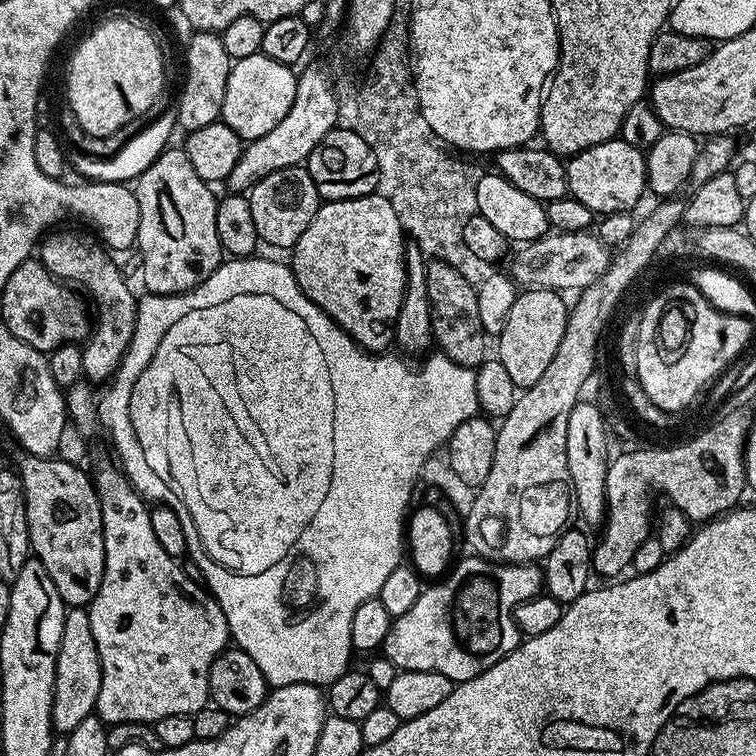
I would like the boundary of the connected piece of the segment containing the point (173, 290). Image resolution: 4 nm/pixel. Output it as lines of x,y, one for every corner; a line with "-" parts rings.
168,146
146,171
134,180
134,191
138,202
138,234
135,247
144,255
144,284
154,296
179,297
195,290
222,263
222,249
216,229
216,205
218,196
211,192
209,181
194,174
190,158
186,158
183,147

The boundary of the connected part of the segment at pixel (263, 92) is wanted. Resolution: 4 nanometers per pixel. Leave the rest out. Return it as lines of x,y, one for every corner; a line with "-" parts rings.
263,54
235,61
226,82
220,120
245,142
262,138
262,134
270,134
270,130
286,118
294,102
296,77
297,73
289,65
274,62
274,58

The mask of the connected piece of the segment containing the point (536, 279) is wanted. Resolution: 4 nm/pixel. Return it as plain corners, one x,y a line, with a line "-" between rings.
550,232
527,241
514,256
509,275
524,288
548,288
552,291
579,292
605,273
611,264
611,251
592,232

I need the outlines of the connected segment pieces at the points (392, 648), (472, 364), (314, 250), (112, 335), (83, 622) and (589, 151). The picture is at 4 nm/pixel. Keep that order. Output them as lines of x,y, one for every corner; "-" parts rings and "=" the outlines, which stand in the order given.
468,554
465,560
457,559
451,565
450,571
443,578
437,579
433,588
425,587
420,593
418,602
414,602
414,606
410,606
410,610
406,610
406,614
395,617
390,626
390,634
386,634
384,639
384,647
382,655
390,662
394,662
394,666
401,672
409,672
410,670
430,670
438,674
446,674
446,678
450,678
453,682
461,680
469,680
478,674
482,674
486,670
490,670
490,666
494,666
502,658
506,658
506,654
510,654
520,643
522,637
518,626
516,625
516,617
514,610
522,602
533,600
535,596
541,595
542,592
542,572
539,567
532,564
493,564
490,560
484,560
481,556
=
429,259
426,263
426,290
430,302
430,322
435,347
458,366
479,369
488,352
489,337
482,326
478,311
476,284
468,281
447,259
=
373,194
362,198
350,198
349,200
330,200
321,203
314,222
310,222
310,226
306,226
306,230
302,233
302,238
298,238
298,242
290,250
290,256
292,256
290,267
298,286
302,290
302,294
306,294
306,298
310,298
310,302
314,302
319,306
343,332
350,334
357,344
365,349
372,350
375,349
375,344
380,340
380,320
376,317
376,299
379,296
399,298
404,295
404,287
406,286
406,270
404,269
405,243
406,233
404,227
400,225
398,214
394,214
394,206
390,206
390,202
385,196
=
60,230
49,231
41,239
38,245
38,259
51,276
83,290
89,297
92,295
96,299
94,327
83,345
82,366
84,376
89,381
111,381
134,338
138,296
128,289
119,266
108,257
109,249
95,235
87,236
84,232
56,231
=
68,608
62,622
62,642
56,663
56,681
54,682
54,702
52,703
52,727
57,733
67,734
82,722
82,718
93,715
98,702
98,690
102,686
102,666
98,646
94,642
94,630
90,630
88,608
=
622,139
607,140
598,146
590,146
582,150
577,156
567,161
568,191
571,199
582,202
594,214
607,214
614,212
627,212
634,209
640,200
640,195
645,195
648,179
646,178
645,153
641,149
630,146

